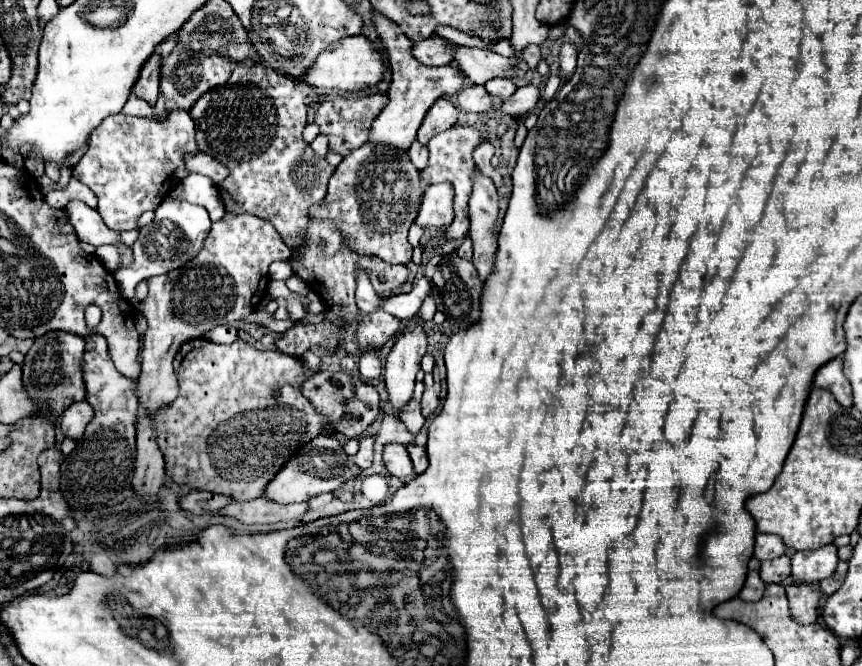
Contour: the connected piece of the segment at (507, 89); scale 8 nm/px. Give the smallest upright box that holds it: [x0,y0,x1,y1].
[485,77,517,99]

